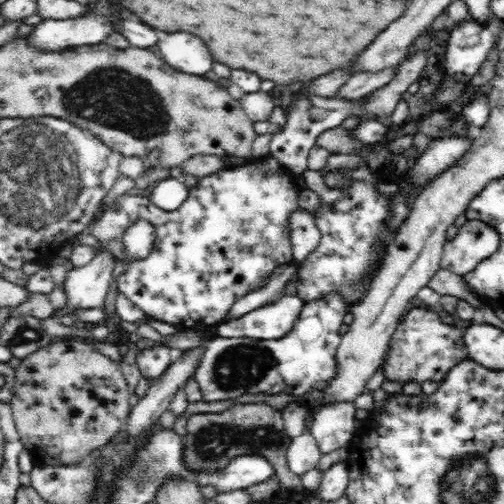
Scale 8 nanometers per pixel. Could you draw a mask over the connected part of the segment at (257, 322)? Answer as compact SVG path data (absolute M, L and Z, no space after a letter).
M286 294L276 304L258 308L250 314L227 321L220 326L224 338L246 336L257 340L278 341L293 330L295 322L302 316L301 310L305 302L295 294Z

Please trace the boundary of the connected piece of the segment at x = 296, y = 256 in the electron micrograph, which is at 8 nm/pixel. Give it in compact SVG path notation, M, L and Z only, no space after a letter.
M306 209L294 210L288 218L290 242L294 262L302 262L320 242L320 231L314 223L312 213Z

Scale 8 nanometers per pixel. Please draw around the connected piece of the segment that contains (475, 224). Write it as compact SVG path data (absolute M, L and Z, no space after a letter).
M467 220L464 225L457 229L452 239L444 245L439 268L450 270L450 272L463 278L466 273L474 270L480 261L491 257L498 250L499 244L500 235L494 226L488 225L484 221Z

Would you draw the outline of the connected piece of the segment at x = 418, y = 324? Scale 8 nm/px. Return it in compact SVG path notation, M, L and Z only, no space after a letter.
M414 307L401 318L395 334L392 334L385 358L385 380L401 384L416 382L420 385L426 381L443 381L454 366L469 360L465 348L464 328L444 323L434 308Z

